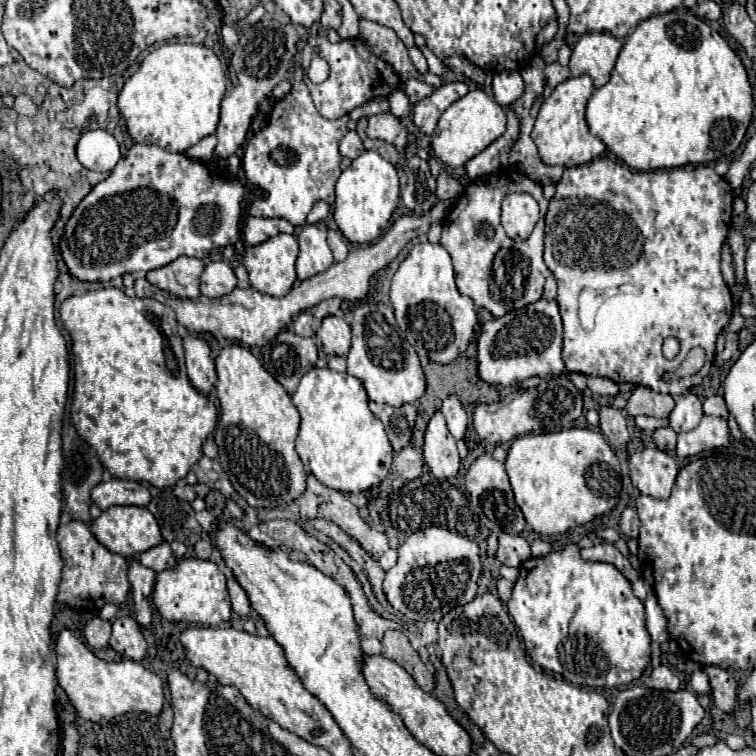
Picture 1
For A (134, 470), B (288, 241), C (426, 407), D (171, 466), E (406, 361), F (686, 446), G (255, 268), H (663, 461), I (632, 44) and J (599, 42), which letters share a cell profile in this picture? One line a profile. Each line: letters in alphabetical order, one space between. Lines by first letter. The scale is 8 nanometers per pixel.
A D
B G
C
E
F
H
I
J

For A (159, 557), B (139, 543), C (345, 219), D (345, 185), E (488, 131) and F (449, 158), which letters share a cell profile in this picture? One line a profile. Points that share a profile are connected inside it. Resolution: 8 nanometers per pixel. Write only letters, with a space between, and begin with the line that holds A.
A
B
C D
E F

